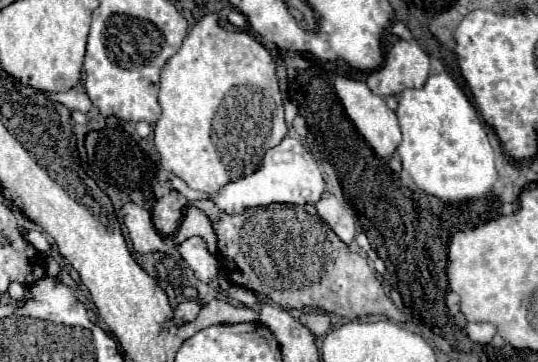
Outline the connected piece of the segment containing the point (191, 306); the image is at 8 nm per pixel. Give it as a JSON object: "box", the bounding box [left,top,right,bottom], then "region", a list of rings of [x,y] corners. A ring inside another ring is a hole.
{"box":[173,299,201,325],"region":[[[197,299],[179,303],[179,305],[175,307],[175,315],[173,315],[173,317],[175,317],[175,325],[183,325],[185,321],[193,321],[193,319],[199,315],[199,309],[201,309],[201,305],[199,305]]]}

